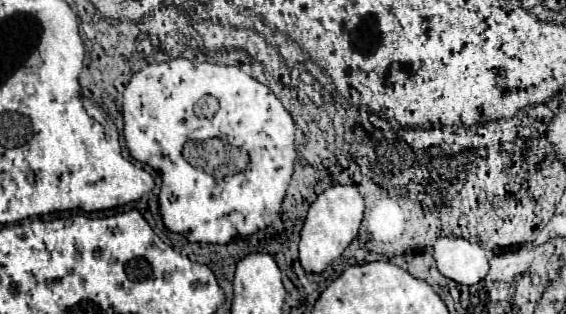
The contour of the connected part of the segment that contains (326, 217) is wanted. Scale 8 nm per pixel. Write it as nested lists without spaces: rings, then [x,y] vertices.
[[[331,186],[317,196],[317,200],[309,206],[301,238],[299,242],[299,260],[307,272],[323,272],[335,258],[343,254],[343,250],[357,236],[357,230],[363,220],[363,196],[357,188],[351,186]]]

